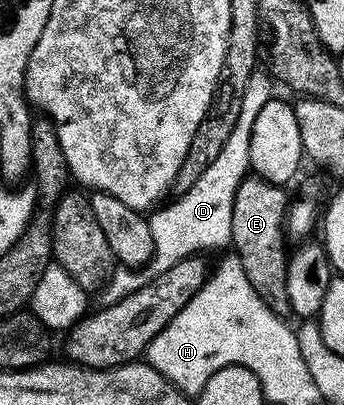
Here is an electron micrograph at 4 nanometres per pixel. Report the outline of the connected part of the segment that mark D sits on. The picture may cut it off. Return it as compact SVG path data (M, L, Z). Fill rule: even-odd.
M255 72L250 75L248 88L244 88L244 100L240 104L240 116L236 119L236 128L232 128L232 136L228 136L228 144L220 148L220 156L216 156L216 160L208 164L208 172L204 172L204 176L200 176L200 180L196 180L196 184L192 184L188 192L177 195L173 199L175 202L167 201L159 205L149 215L148 221L154 245L152 266L155 266L155 271L170 270L186 258L201 255L203 253L201 250L218 250L222 245L230 242L236 188L240 188L242 179L247 177L250 170L252 124L256 124L256 116L260 116L260 108L264 108L264 104L268 104L270 99L275 97L274 89L276 86L269 73Z

